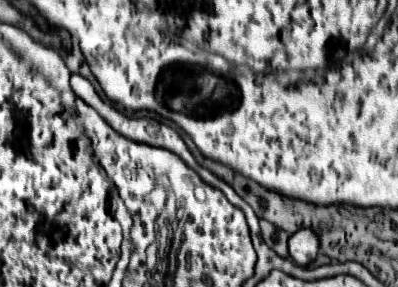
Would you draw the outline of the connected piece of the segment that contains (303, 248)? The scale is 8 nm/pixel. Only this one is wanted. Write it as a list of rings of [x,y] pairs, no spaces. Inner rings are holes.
[[[300,229],[296,235],[290,235],[288,251],[298,265],[310,265],[320,251],[320,239],[312,229]]]

